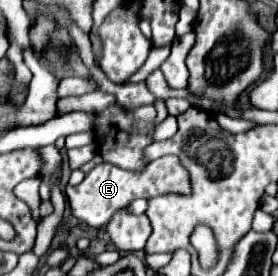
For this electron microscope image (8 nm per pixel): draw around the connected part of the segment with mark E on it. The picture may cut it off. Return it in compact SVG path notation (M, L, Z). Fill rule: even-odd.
M169 155L149 162L145 170L139 172L129 172L107 162L97 164L81 184L67 186L65 194L69 198L69 206L75 218L79 218L91 228L103 228L109 224L109 220L117 210L125 208L129 202L137 198L153 198L161 194L191 194L191 186L189 186L189 172L181 166L177 156Z

